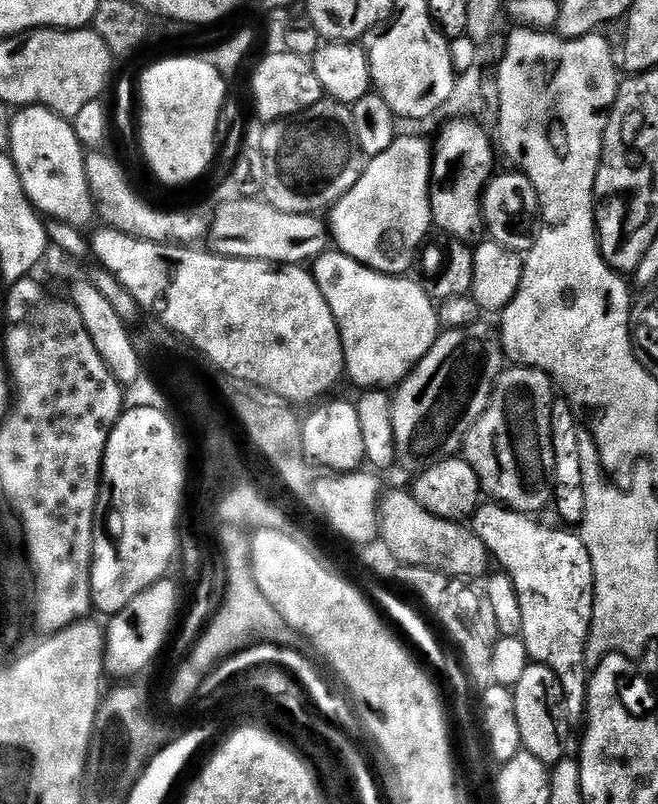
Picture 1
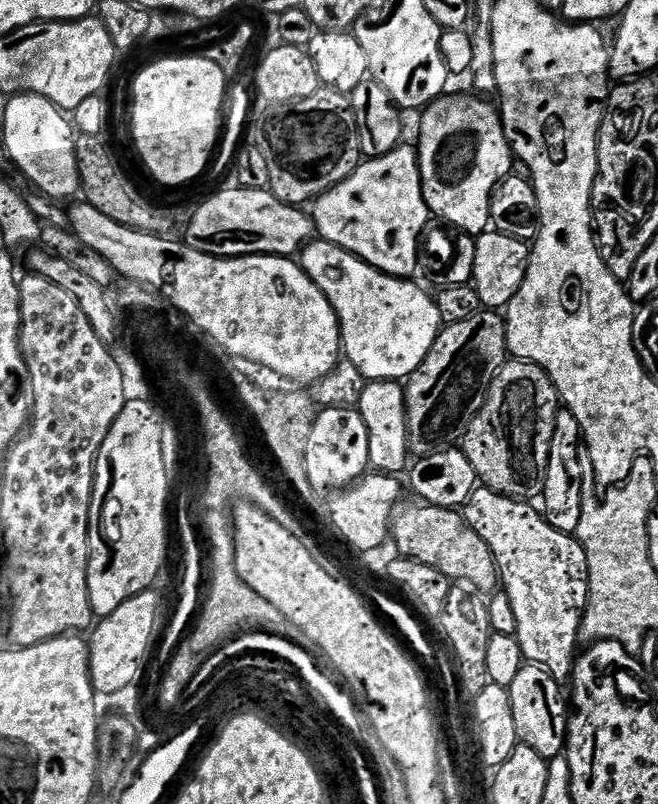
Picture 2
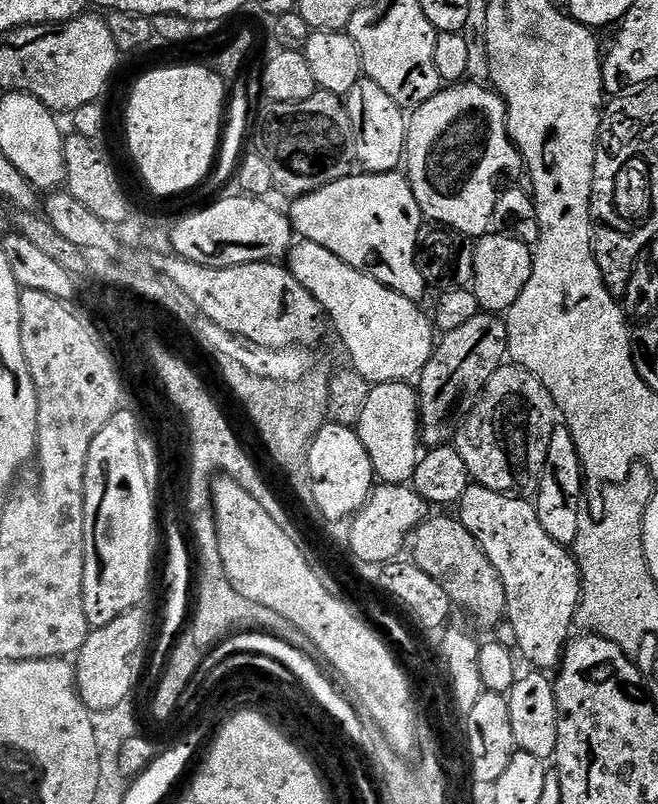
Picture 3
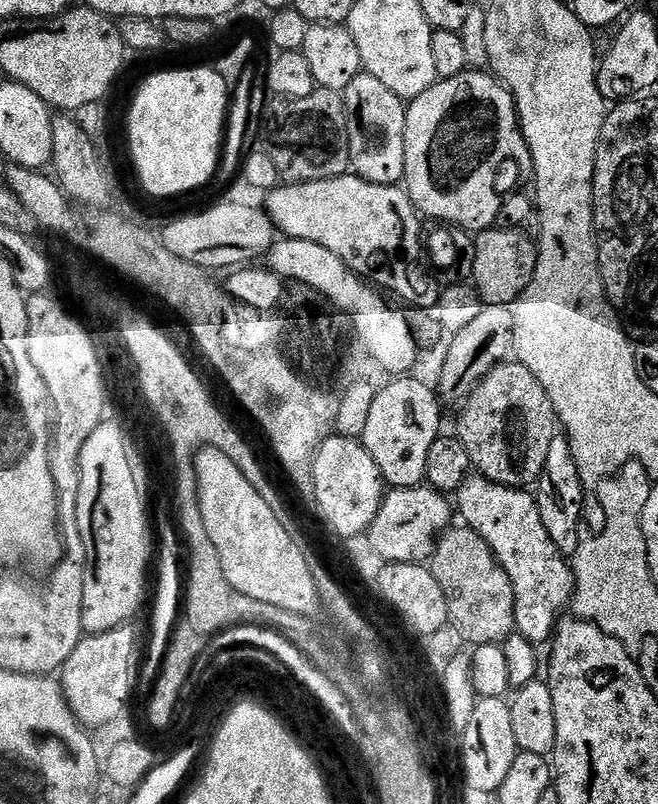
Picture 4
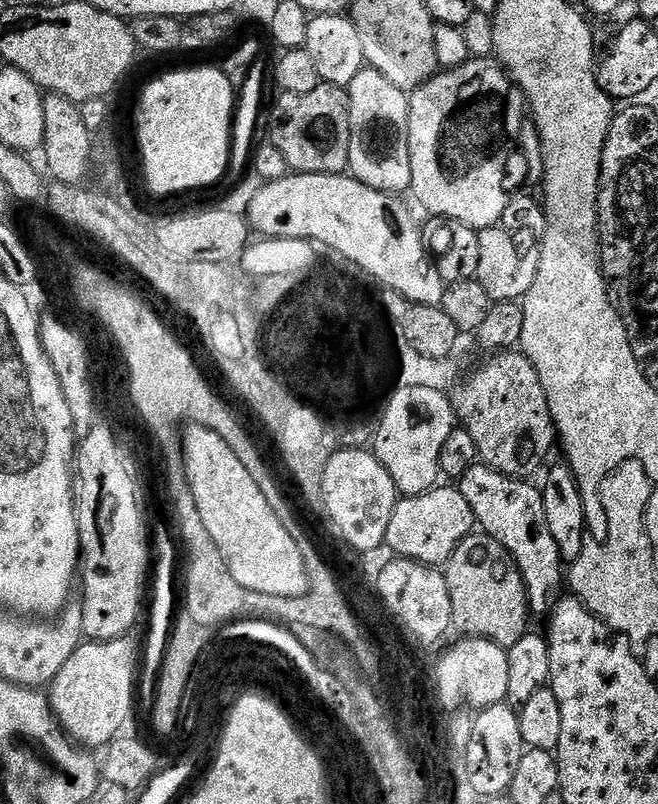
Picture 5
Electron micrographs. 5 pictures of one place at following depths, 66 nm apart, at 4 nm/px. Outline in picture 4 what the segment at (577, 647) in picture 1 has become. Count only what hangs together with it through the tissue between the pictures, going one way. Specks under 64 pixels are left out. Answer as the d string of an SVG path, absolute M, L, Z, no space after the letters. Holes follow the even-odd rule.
M472 474L454 493L454 504L458 509L459 519L461 516L464 519L461 521L467 527L474 529L487 542L514 586L516 632L525 636L532 644L547 645L553 639L556 625L560 623L566 609L572 603L576 590L576 577L572 574L571 563L560 553L558 546L550 542L550 534L546 534L546 526L542 526L542 514L536 505L535 495L531 491L502 486L498 482L487 480L485 476Z

